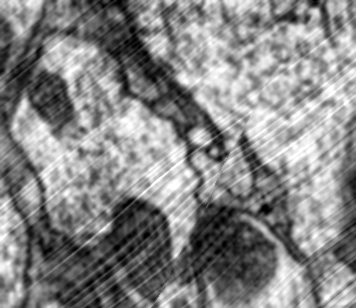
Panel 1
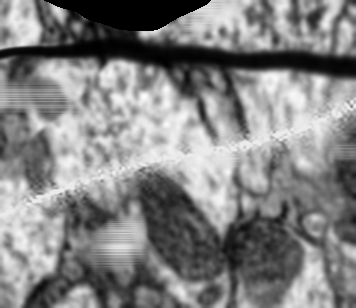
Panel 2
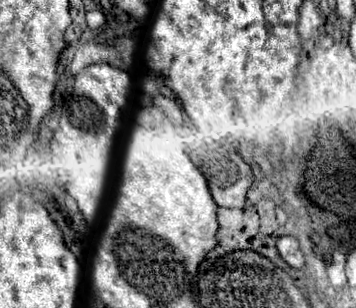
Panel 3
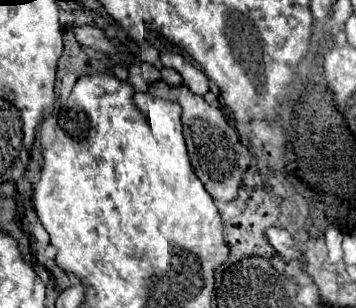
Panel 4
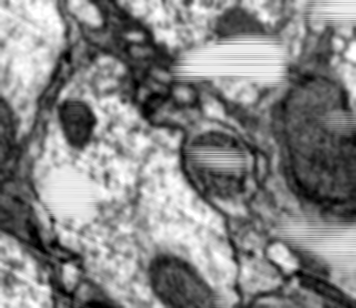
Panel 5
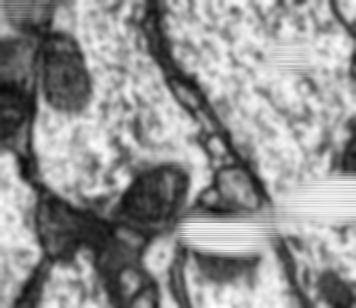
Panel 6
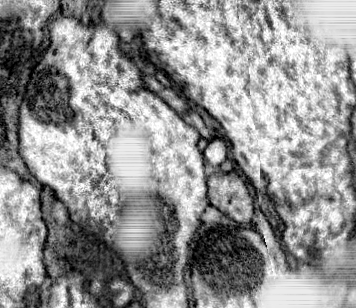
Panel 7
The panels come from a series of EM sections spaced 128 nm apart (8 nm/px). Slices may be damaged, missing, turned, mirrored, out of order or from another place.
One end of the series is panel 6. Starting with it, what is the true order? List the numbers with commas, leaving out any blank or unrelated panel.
6, 7, 1, 2, 3, 4, 5

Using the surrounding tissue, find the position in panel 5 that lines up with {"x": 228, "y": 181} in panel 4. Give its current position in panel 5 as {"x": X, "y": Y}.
{"x": 233, "y": 191}

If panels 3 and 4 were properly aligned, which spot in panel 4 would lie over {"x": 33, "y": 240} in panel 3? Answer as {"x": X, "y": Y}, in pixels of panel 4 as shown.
{"x": 2, "y": 254}

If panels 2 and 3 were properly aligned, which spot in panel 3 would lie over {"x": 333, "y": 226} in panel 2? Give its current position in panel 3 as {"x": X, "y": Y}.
{"x": 318, "y": 252}

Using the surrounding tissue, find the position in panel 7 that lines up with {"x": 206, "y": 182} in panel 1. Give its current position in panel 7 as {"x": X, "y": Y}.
{"x": 220, "y": 192}

